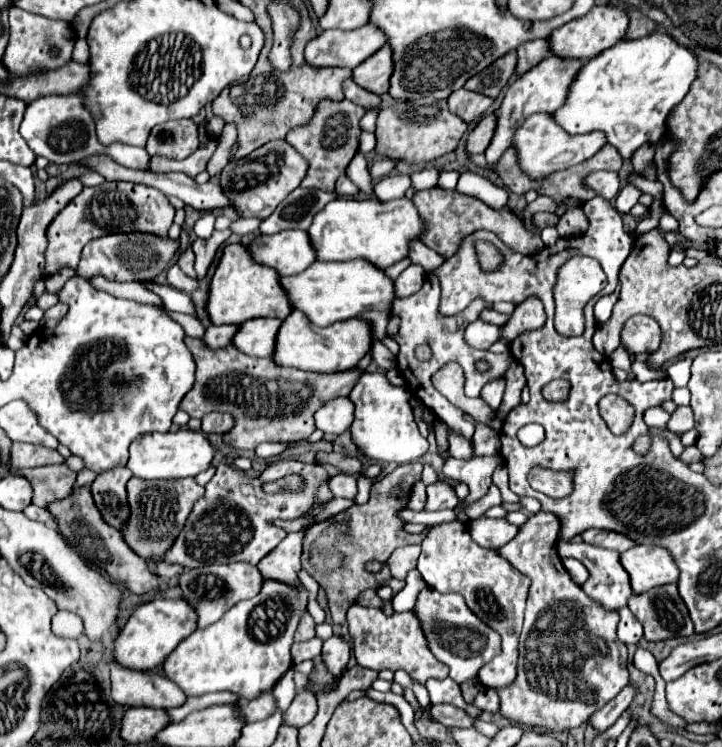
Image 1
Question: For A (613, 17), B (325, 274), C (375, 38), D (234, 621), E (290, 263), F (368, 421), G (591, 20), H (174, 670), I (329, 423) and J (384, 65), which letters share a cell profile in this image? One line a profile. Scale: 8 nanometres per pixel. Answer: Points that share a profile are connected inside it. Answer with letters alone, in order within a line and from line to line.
A G
B
C
D H
E
F
I
J

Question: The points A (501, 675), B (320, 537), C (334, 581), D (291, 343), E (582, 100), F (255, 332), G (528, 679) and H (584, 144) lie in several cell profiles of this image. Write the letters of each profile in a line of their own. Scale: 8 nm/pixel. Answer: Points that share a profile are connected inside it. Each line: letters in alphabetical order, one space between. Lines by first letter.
A
B C
D
E
F
G
H

